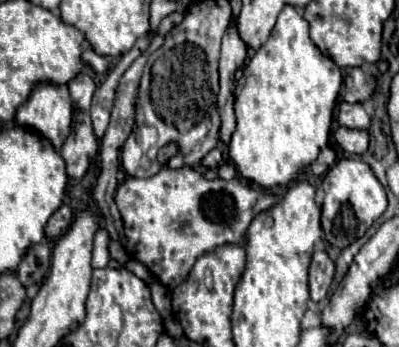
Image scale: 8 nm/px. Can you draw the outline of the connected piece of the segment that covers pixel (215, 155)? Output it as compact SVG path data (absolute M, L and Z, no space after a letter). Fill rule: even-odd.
M213 149L213 151L209 151L207 155L205 155L205 159L203 159L203 167L207 167L207 169L215 169L215 167L219 167L221 165L221 161L223 161L223 155L221 155L221 151L219 149Z

